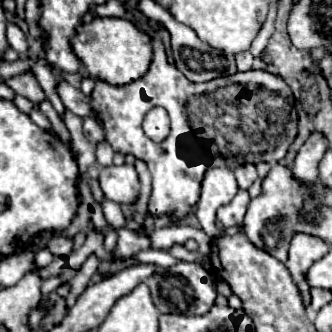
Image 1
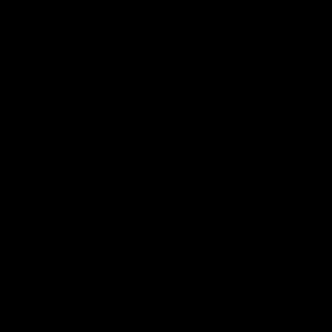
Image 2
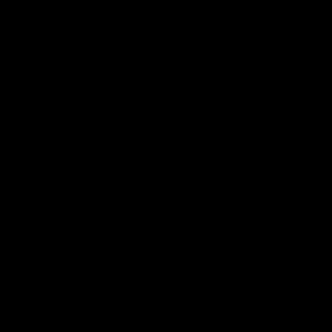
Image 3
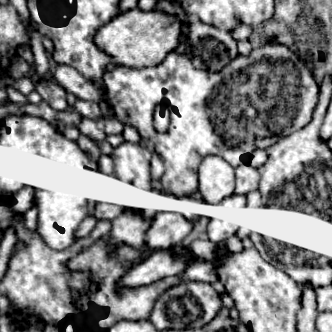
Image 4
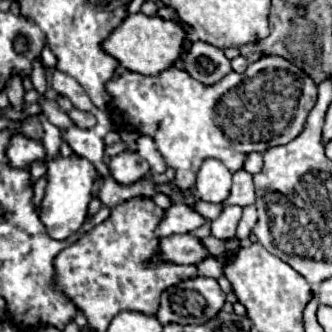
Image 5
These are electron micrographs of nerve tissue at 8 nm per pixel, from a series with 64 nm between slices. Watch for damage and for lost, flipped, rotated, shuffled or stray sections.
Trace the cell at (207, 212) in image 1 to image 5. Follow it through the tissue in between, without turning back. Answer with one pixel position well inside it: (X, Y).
(214, 183)

